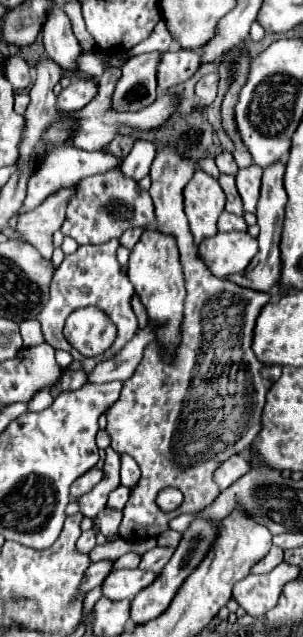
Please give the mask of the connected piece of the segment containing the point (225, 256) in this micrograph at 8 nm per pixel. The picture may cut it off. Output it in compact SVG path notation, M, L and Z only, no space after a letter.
M217 232L199 244L199 256L219 278L243 272L257 254L257 240L247 232Z

